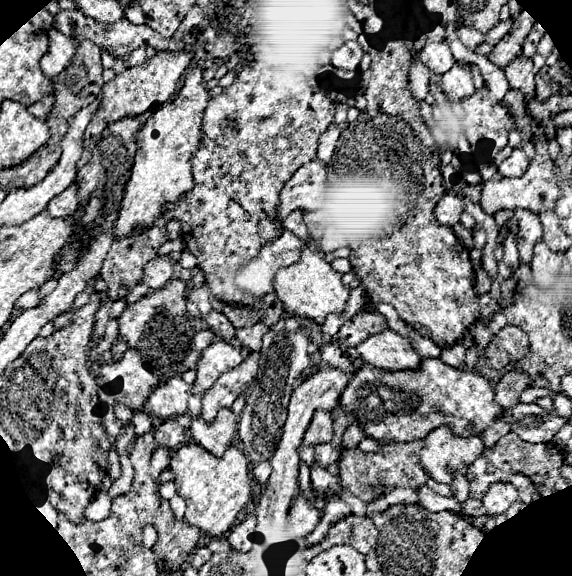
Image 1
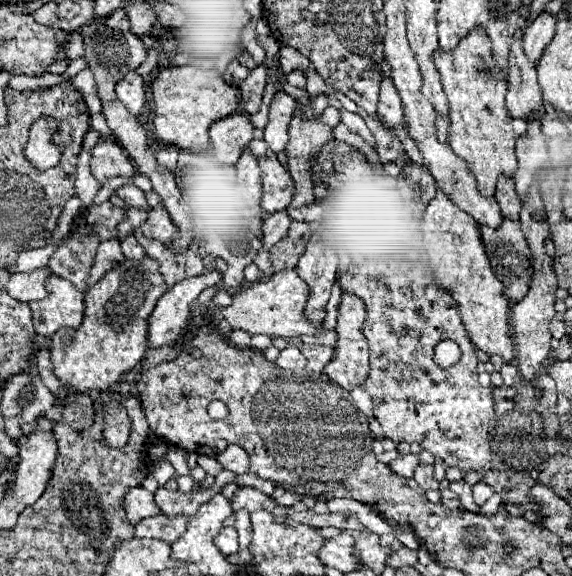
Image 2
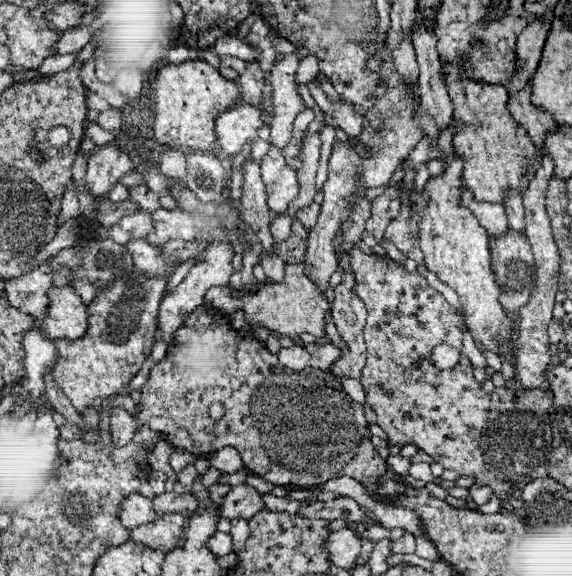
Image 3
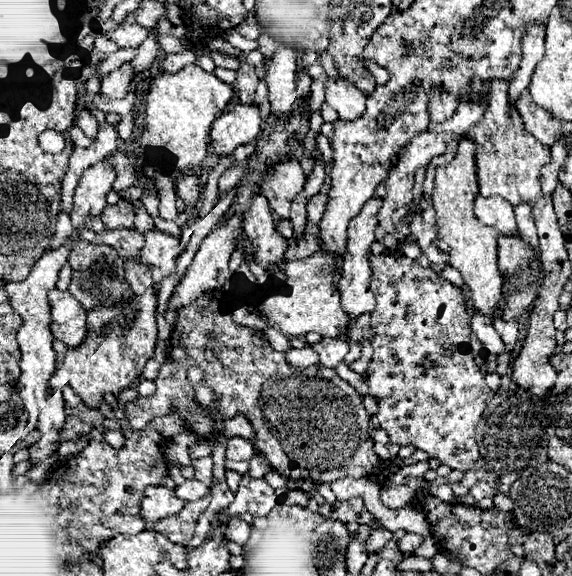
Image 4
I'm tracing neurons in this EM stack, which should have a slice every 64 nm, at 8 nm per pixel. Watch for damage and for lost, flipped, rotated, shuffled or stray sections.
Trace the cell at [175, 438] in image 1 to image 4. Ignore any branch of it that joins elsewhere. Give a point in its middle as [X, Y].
[246, 79]

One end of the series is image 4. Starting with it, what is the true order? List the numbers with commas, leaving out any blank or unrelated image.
4, 3, 2, 1

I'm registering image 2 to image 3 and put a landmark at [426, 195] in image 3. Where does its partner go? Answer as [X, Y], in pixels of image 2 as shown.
[429, 191]

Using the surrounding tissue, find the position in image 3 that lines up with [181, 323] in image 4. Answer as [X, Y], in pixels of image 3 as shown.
[181, 325]

